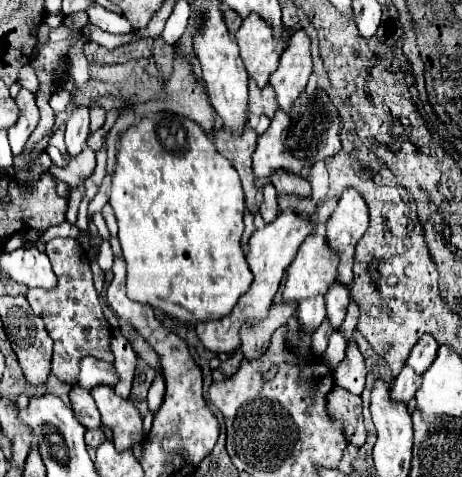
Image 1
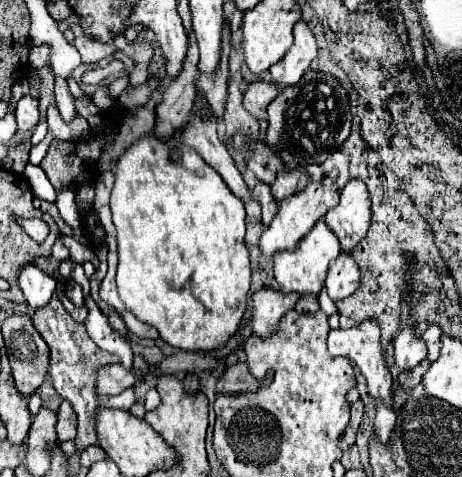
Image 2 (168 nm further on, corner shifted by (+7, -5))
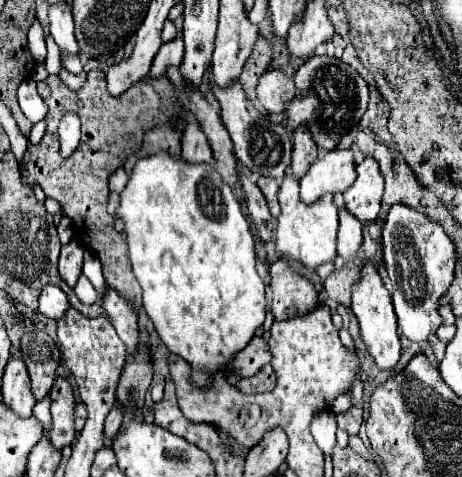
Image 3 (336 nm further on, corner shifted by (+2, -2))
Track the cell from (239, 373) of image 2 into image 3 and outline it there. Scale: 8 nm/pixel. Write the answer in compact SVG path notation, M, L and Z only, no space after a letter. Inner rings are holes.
M266 364L252 378L242 378L236 388L242 394L258 394L258 392L270 392L270 390L274 390L274 370L272 370L272 366Z

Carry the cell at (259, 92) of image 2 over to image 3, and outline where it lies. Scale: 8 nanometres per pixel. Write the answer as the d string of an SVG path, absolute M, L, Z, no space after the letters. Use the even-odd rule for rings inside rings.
M268 70L260 76L256 94L258 94L260 104L268 112L278 114L278 112L284 112L284 96L286 96L286 100L294 98L296 86L294 86L294 80L290 76L286 76L284 72Z

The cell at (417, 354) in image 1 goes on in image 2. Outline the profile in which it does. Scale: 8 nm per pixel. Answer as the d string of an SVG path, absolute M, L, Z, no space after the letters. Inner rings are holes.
M429 325L429 329L423 333L423 339L427 343L427 349L429 349L429 355L427 359L429 361L437 361L439 357L439 351L441 351L441 327L439 325Z

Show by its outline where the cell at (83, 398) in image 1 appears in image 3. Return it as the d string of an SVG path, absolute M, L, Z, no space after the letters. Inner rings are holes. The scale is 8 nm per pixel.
M76 402L76 408L74 408L74 428L76 428L78 434L84 428L84 420L86 420L86 406L82 402Z

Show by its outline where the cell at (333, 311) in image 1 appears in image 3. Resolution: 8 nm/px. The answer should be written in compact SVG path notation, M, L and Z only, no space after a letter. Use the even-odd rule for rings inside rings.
M340 210L340 230L338 230L338 256L346 262L354 262L362 248L362 224L354 216Z

